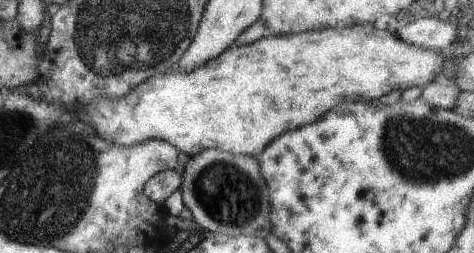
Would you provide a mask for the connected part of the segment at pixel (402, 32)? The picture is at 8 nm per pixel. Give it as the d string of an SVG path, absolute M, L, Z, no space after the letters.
M425 17L413 20L397 28L394 34L407 44L427 48L427 50L443 50L456 39L456 26L453 20L439 17Z

